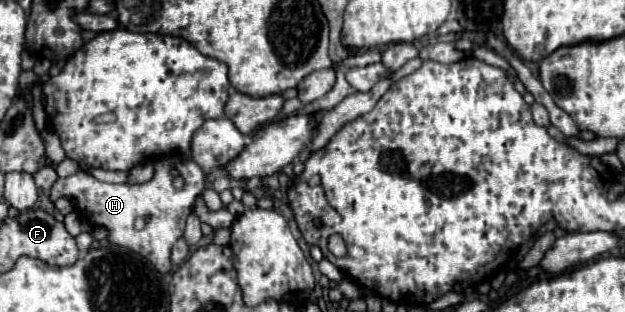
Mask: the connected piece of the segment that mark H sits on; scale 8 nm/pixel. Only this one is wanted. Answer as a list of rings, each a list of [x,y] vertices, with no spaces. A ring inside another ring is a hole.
[[[165,157],[155,161],[155,175],[147,183],[141,183],[141,185],[103,183],[85,171],[77,171],[71,177],[55,181],[55,185],[51,187],[51,199],[55,201],[63,195],[73,197],[75,211],[83,215],[87,221],[91,221],[93,225],[105,227],[109,231],[111,243],[117,243],[121,247],[127,247],[139,253],[141,257],[151,261],[151,265],[159,273],[167,273],[171,271],[171,259],[169,259],[171,247],[179,237],[183,237],[185,221],[193,209],[197,195],[203,191],[203,187],[205,187],[205,181],[203,181],[201,167],[197,167],[195,163],[183,163],[177,157]],[[173,171],[177,171],[181,179],[185,181],[181,189],[175,189],[173,185]],[[137,217],[147,219],[147,225],[141,231],[133,227],[133,221]]]

